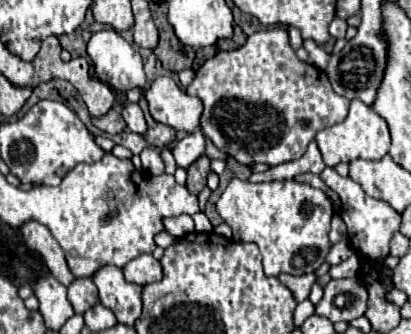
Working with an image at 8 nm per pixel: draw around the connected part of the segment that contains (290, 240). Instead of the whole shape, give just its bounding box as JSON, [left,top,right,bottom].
[216,179,332,277]

